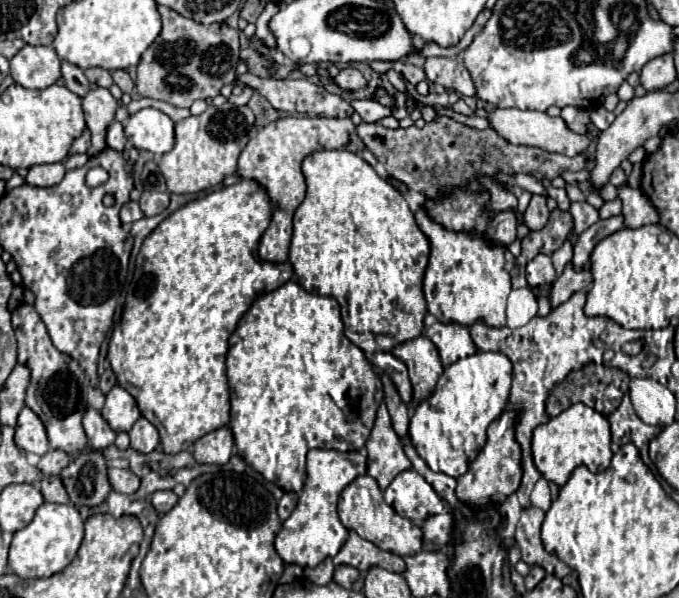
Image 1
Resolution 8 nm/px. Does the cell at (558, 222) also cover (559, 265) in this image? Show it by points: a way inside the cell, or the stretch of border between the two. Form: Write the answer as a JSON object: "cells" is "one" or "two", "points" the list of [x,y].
{"cells":"two","points":[[551,257],[557,250],[559,250],[563,246],[566,239],[569,238]]}

